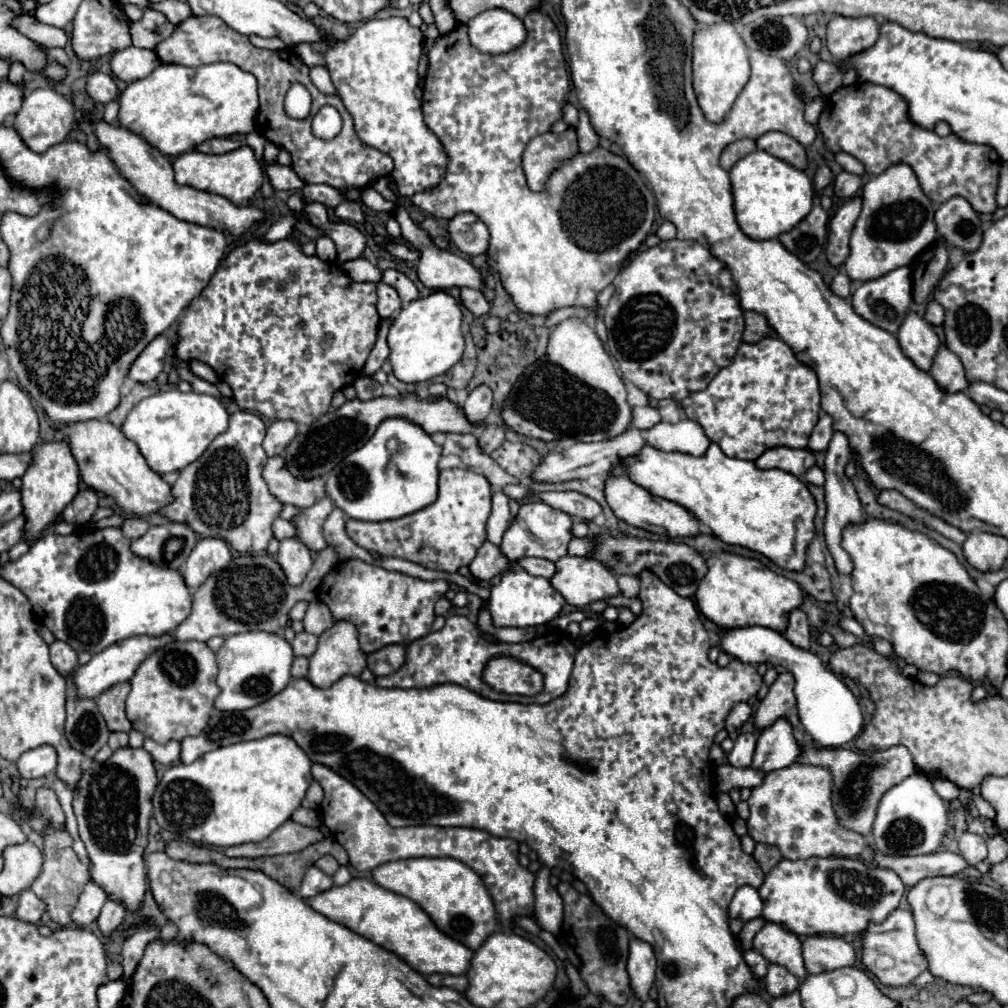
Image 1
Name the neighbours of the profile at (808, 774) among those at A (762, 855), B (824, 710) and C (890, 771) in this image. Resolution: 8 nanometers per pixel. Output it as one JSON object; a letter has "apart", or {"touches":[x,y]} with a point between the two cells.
{"A":{"touches":[772,844]},"B":"apart","C":{"touches":[832,797]}}

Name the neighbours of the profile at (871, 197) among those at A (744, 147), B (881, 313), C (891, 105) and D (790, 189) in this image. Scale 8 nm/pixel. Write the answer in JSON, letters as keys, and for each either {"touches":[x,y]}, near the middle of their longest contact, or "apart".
{"A":"apart","B":{"touches":[885,274]},"C":{"touches":[915,176]},"D":"apart"}

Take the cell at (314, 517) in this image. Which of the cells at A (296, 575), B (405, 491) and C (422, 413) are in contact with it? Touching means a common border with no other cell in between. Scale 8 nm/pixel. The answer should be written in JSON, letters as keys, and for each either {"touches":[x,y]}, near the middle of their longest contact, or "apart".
{"A":{"touches":[304,544]},"B":{"touches":[331,500]},"C":"apart"}

